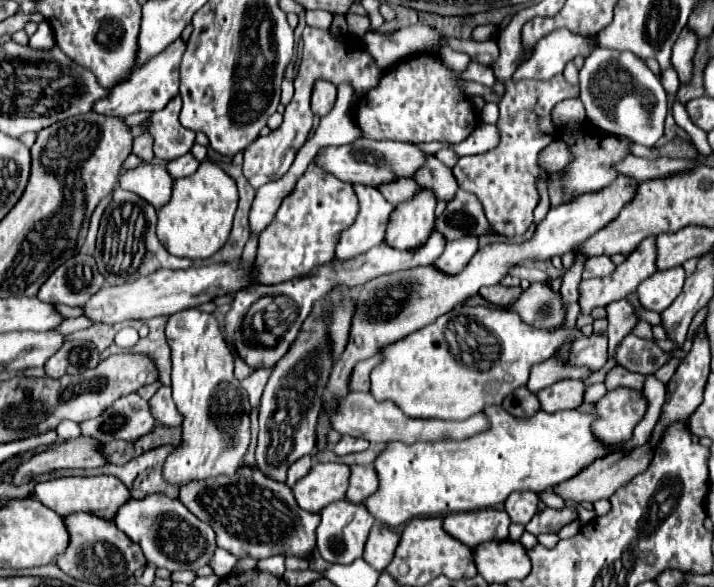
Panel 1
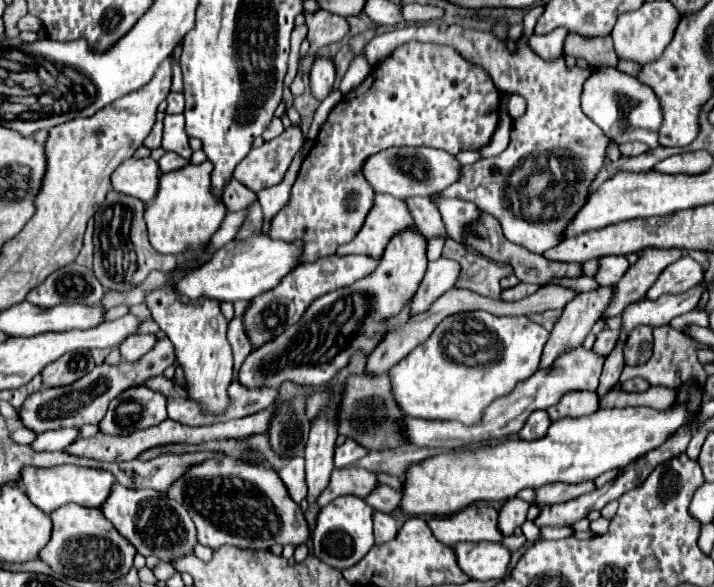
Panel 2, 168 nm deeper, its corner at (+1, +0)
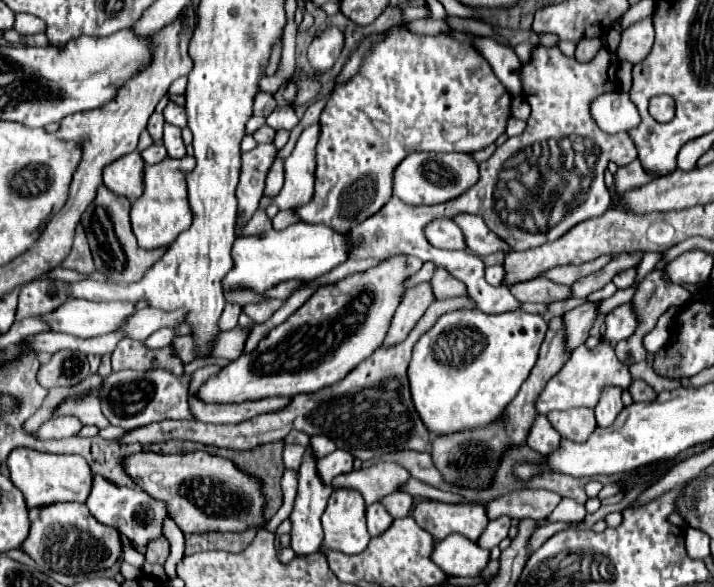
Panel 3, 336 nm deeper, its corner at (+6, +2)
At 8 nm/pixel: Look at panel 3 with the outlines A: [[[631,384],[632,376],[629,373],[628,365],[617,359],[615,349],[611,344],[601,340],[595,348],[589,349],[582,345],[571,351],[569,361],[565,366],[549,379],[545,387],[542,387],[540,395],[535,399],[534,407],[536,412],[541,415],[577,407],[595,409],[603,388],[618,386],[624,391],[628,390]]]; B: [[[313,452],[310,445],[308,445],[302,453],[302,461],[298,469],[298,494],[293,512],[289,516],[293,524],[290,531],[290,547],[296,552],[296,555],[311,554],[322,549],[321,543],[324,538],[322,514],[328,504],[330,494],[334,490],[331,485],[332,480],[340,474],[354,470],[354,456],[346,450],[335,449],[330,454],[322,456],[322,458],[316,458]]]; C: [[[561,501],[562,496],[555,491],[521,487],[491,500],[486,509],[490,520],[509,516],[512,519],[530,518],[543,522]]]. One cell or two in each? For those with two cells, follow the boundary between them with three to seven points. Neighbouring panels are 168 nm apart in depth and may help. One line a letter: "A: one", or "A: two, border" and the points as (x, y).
A: one
B: two, border (318, 458), (316, 460), (316, 471), (327, 484), (330, 484)
C: one

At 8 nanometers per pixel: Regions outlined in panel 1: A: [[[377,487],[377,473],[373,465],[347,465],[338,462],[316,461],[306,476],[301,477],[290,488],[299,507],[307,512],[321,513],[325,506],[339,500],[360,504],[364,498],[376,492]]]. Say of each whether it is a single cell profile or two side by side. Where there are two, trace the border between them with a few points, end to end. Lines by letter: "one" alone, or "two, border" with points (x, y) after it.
A: two, border (349, 465), (349, 478), (344, 499)

